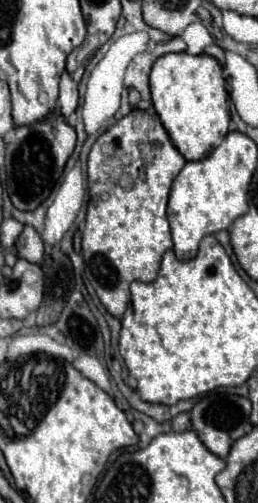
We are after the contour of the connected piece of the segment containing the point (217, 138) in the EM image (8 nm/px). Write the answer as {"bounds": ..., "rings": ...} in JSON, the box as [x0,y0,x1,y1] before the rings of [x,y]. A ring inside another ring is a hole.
{"bounds":[150,53,230,159],"rings":[[[166,53],[156,59],[150,73],[150,87],[154,85],[154,109],[168,131],[174,147],[188,159],[204,159],[210,149],[220,145],[228,133],[230,111],[228,91],[222,65],[210,55]]]}

